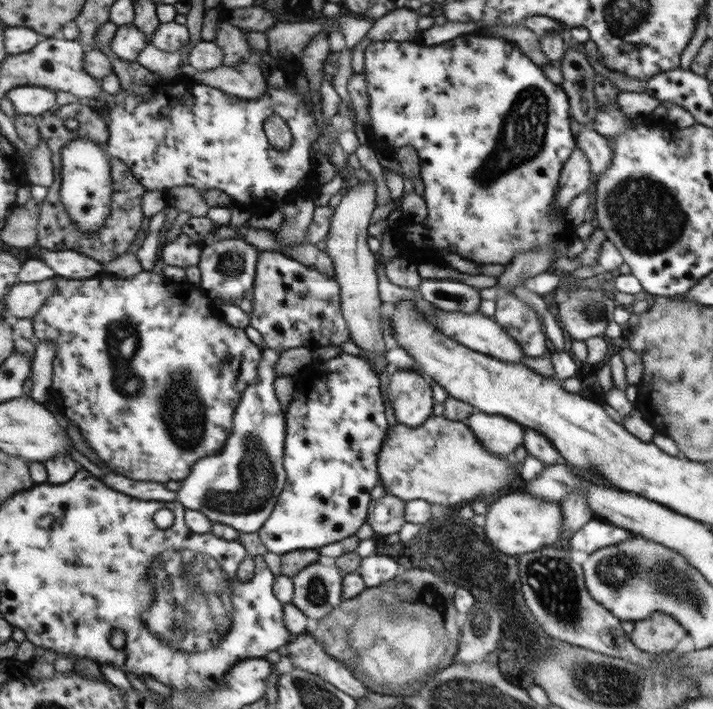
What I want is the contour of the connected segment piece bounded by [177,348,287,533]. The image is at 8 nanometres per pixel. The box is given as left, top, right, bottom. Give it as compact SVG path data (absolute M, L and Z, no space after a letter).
M265 348L263 362L260 362L260 382L256 386L245 389L244 402L240 402L240 414L236 414L236 434L228 439L228 446L223 446L219 453L202 458L196 462L194 468L177 491L178 502L184 502L186 509L199 510L207 515L213 523L228 524L240 533L257 533L275 507L278 495L286 484L287 474L283 468L283 450L286 432L286 418L282 412L282 404L274 394L274 380L276 380L276 362L280 360L280 351Z

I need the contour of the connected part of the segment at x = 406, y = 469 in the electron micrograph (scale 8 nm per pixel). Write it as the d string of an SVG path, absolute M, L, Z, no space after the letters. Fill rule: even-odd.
M435 416L428 418L419 427L396 424L392 428L389 427L387 442L384 442L380 451L380 476L389 494L405 501L426 500L444 506L461 506L464 502L472 503L476 498L486 498L491 501L498 496L498 492L504 492L510 486L514 486L518 476L514 476L514 464L488 451L471 427L463 421Z

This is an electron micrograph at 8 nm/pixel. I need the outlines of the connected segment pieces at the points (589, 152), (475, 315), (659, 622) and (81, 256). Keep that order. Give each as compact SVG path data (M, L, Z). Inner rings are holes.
M584 126L577 130L576 138L579 141L579 148L585 152L586 158L590 163L590 170L595 176L604 172L612 160L611 138L606 138L598 134L590 126Z
M415 306L415 309L422 315L422 318L426 318L428 322L432 323L436 330L440 330L444 336L458 341L462 346L466 346L470 350L479 351L484 355L490 355L491 358L496 358L506 363L522 364L525 354L522 348L520 348L520 343L516 339L511 338L499 326L499 323L496 323L490 317L486 317L480 311L466 314L465 312L450 312L439 309L435 314L427 314L427 312L419 310L417 306Z
M652 614L648 620L637 620L631 633L636 648L651 656L673 652L674 646L686 636L686 629L668 614Z
M42 247L35 258L47 262L58 275L69 279L94 278L105 271L103 263L80 251L53 251Z

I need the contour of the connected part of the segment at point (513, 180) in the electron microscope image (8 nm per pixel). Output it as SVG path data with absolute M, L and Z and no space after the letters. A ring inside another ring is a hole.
M465 33L464 35L460 35L458 38L454 38L454 40L449 40L448 43L442 43L432 46L426 46L421 43L415 43L414 41L402 41L397 43L396 41L374 41L368 44L364 49L364 64L366 69L363 71L363 74L366 74L367 77L367 87L366 92L369 96L368 101L368 114L370 115L370 127L374 129L371 132L371 138L373 138L373 150L374 151L385 151L385 150L397 150L401 146L406 146L407 144L413 146L416 149L417 155L419 156L419 161L421 164L421 179L423 180L425 186L424 200L427 204L428 209L428 217L422 224L409 223L406 222L400 225L395 232L396 240L400 247L404 246L408 251L413 250L416 254L418 248L429 247L437 252L438 261L443 261L443 259L439 256L439 250L447 250L450 252L454 252L459 254L462 258L470 260L478 265L485 264L501 264L507 265L511 259L516 258L517 254L531 251L532 249L551 249L551 244L554 241L559 241L560 239L560 229L566 230L566 220L550 220L552 218L552 214L554 214L555 208L555 200L554 194L558 192L559 186L559 178L561 177L560 170L566 168L566 162L570 160L572 154L572 150L574 150L574 146L577 146L577 140L574 140L574 136L572 136L572 130L570 130L570 101L568 100L568 95L564 92L563 88L560 86L556 86L554 82L550 82L546 76L544 76L544 72L538 68L538 64L532 60L518 46L515 42L509 41L503 37L486 37L486 35L473 35L472 33Z

